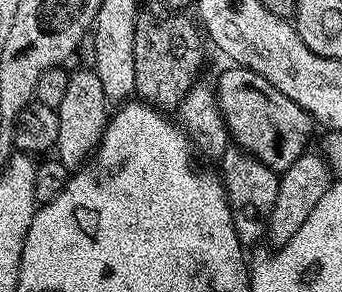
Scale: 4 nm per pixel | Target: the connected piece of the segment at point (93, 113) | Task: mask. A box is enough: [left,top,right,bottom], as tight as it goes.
[55,69,110,168]

